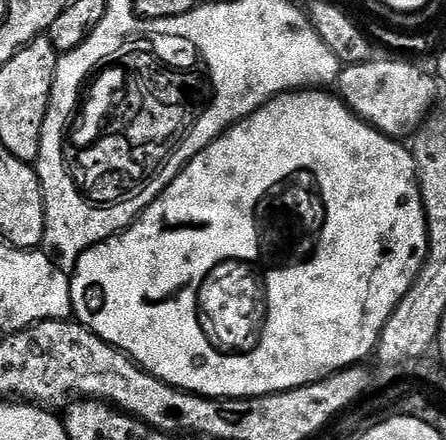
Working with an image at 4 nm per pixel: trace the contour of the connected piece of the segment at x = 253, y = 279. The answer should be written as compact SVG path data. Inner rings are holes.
M296 90L293 92L282 92L280 96L274 96L265 106L261 106L253 114L249 114L245 119L238 120L232 128L220 134L209 146L197 153L186 166L175 175L173 182L165 191L154 197L144 207L138 220L129 228L124 228L118 236L111 236L107 240L102 240L97 246L85 250L77 262L71 277L71 310L74 319L86 326L93 334L97 334L105 342L109 342L113 347L124 352L131 357L144 372L155 376L158 380L165 381L183 392L196 392L199 396L213 396L216 400L240 400L246 396L268 396L274 392L284 392L293 390L301 386L309 386L313 382L323 380L327 376L332 376L335 372L341 372L345 368L358 365L363 362L367 355L376 351L379 335L383 333L383 327L387 325L387 320L393 314L393 310L405 298L405 294L415 285L417 274L423 268L427 260L427 219L425 210L421 202L421 190L415 175L415 158L411 155L410 147L406 143L400 142L385 133L379 132L371 124L364 121L355 112L351 111L338 95L332 94L327 90Z

